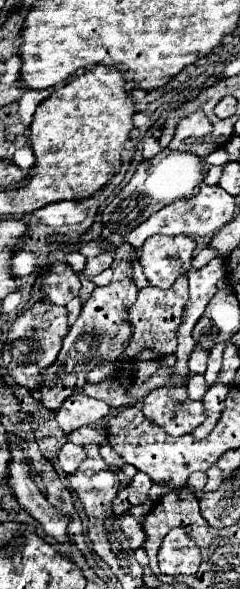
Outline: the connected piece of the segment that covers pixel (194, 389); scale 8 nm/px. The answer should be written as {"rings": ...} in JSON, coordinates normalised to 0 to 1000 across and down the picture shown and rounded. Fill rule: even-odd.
{"rings":[[[808,637],[783,654],[775,654],[775,664],[783,664],[783,674],[808,677],[808,681],[842,681],[842,674],[858,671],[867,664],[867,654],[850,647],[850,637]]]}

